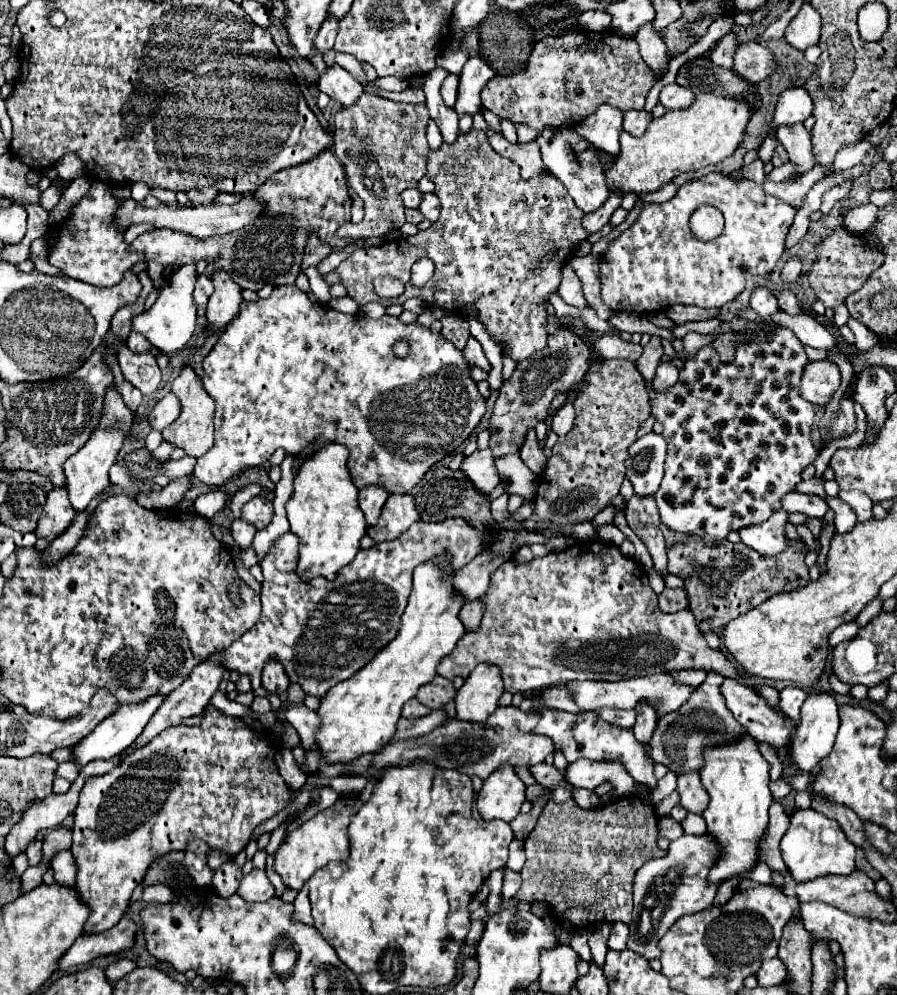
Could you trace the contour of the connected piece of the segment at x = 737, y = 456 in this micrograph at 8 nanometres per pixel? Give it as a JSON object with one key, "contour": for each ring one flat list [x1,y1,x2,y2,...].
{"contour":[[776,328,776,332,774,332,774,346,770,346,768,342,770,340,764,340,764,342,746,342,746,344,736,346,736,358,732,362,722,362,718,358,718,352,714,350,714,346,702,346,696,354,684,358,684,366,680,368,678,382,666,394,656,392,656,398,650,402,650,412,656,418,656,422,662,424,662,436,664,436,664,440,668,444,666,462,664,462,666,470,664,470,662,484,660,484,658,492,656,492,656,504,658,504,658,510,660,510,660,522,668,530,680,532,680,534,686,534,686,536,698,534,704,540,704,544,718,546,722,540,726,540,726,536,732,530,738,532,740,528,746,528,746,526,758,526,758,524,766,522,772,516,772,512,780,510,782,508,782,504,780,504,782,496,786,496,788,492,796,490,796,486,802,482,800,474,804,472,804,468,814,464,814,460,818,458,822,448,818,448,814,444,814,440,812,440,816,412,814,412,814,406,808,404,800,396,800,378,802,378,804,366,810,362,806,352,804,352,804,344,788,328]]}

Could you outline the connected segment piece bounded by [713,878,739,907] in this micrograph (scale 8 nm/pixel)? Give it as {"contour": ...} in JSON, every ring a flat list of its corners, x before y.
{"contour":[[732,878,732,880,722,883,718,890,718,897,716,896,713,905,722,907,732,897,732,892,734,892,738,883,738,878]]}

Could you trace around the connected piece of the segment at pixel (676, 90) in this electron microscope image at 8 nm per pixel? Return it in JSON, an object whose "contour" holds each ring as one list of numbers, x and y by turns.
{"contour":[[676,82,674,84,668,84,662,88,660,92,660,104,666,108,666,110,686,110,692,106,694,102,694,92,684,88,684,86,678,86]]}

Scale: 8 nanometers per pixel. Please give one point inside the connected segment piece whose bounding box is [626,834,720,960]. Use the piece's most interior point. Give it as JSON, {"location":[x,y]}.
{"location":[666,888]}

